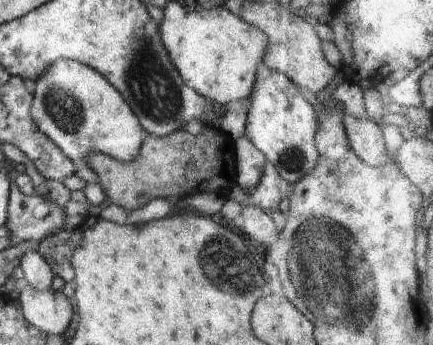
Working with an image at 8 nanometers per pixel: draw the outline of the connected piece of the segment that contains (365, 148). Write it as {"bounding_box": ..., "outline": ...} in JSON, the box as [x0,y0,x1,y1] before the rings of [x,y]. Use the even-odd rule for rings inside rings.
{"bounding_box":[343,117,392,167],"outline":[[[344,117],[343,125],[353,151],[367,165],[383,167],[392,159],[387,154],[381,126],[373,120]]]}

